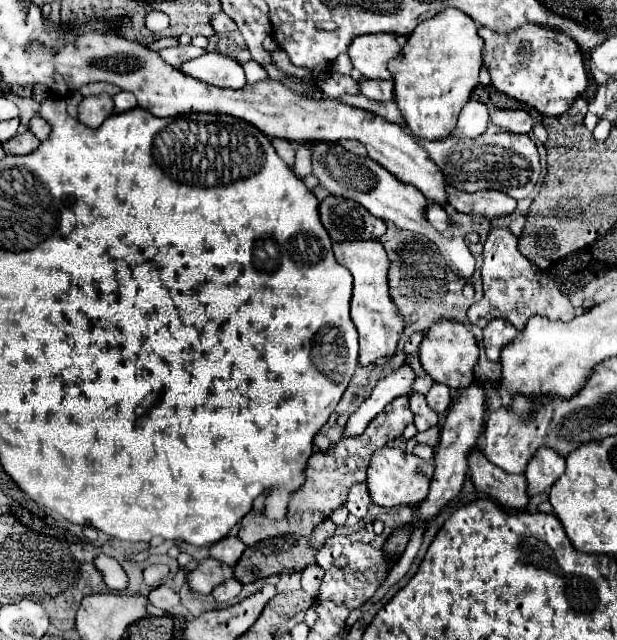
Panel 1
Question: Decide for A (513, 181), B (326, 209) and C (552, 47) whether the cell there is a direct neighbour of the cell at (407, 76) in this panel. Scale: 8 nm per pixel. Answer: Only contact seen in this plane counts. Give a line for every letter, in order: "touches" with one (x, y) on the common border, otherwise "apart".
A: touches (432, 140)
B: apart
C: touches (482, 46)

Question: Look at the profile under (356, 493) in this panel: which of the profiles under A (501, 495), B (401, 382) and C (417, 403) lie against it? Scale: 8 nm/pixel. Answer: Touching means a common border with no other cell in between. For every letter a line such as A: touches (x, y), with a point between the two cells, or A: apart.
A: apart
B: apart
C: apart

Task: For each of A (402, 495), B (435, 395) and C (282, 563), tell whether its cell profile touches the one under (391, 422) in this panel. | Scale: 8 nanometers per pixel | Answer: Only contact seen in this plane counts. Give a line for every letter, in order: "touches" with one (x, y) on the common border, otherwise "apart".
A: touches (370, 460)
B: apart
C: touches (289, 534)

